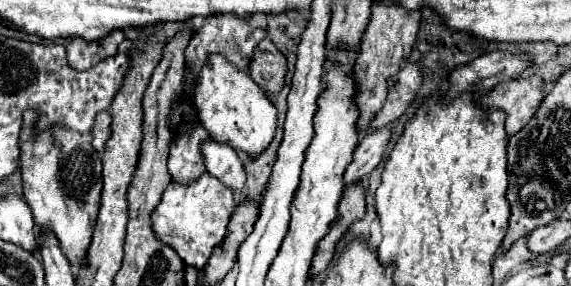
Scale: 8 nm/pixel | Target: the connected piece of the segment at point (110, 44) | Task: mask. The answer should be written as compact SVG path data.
M115 30L100 40L102 59L113 56L117 53L117 47L126 39L122 30Z

